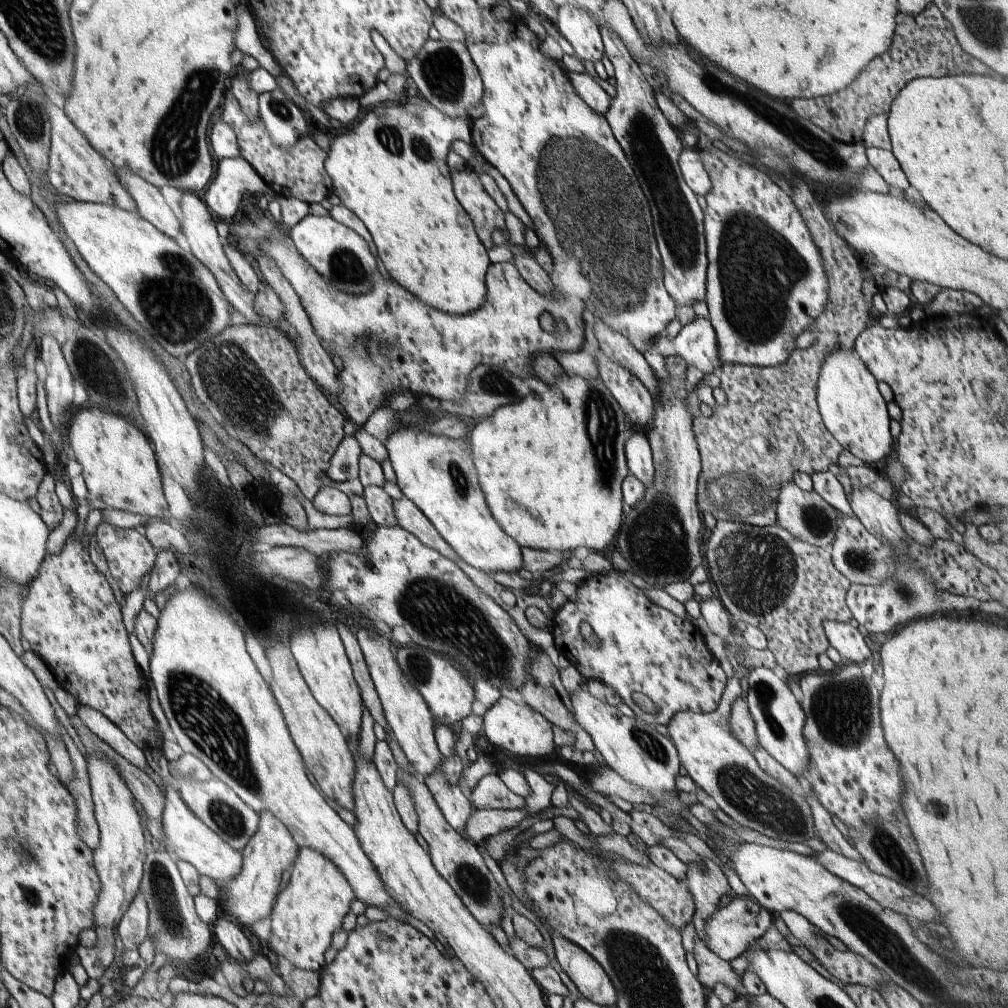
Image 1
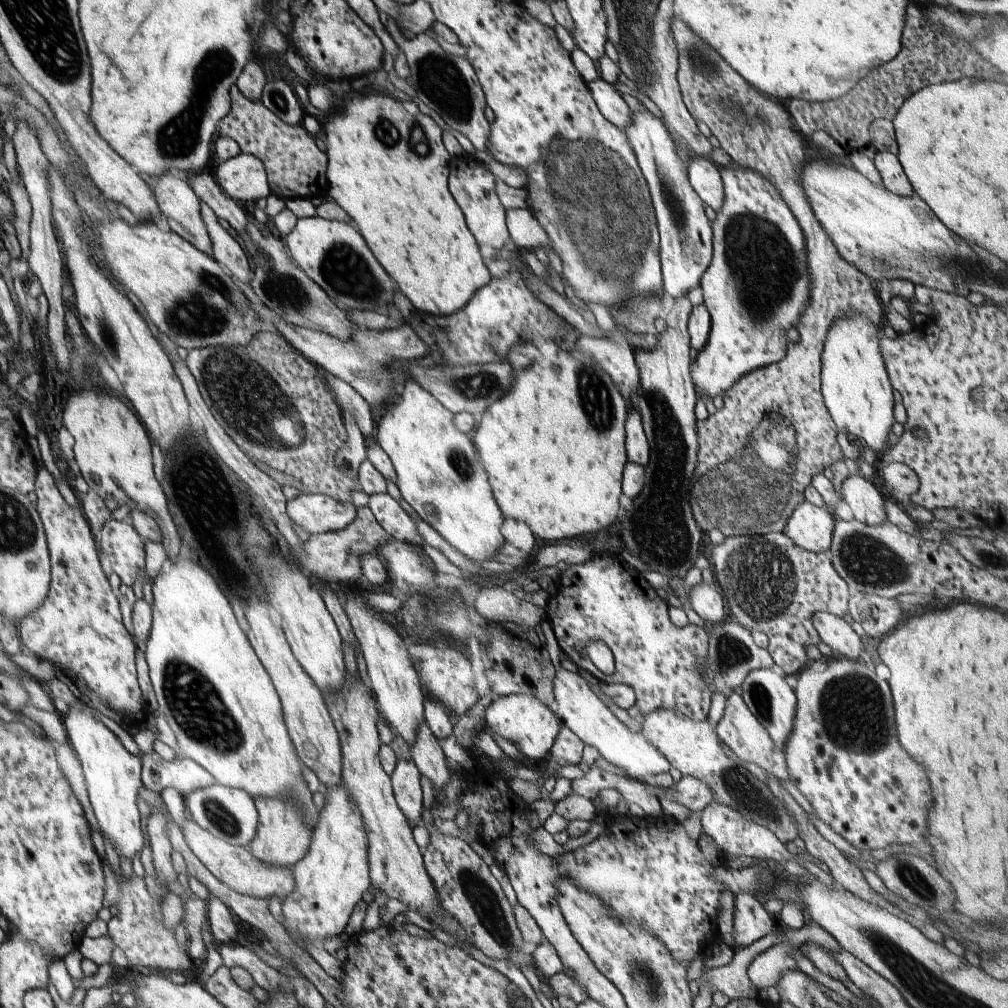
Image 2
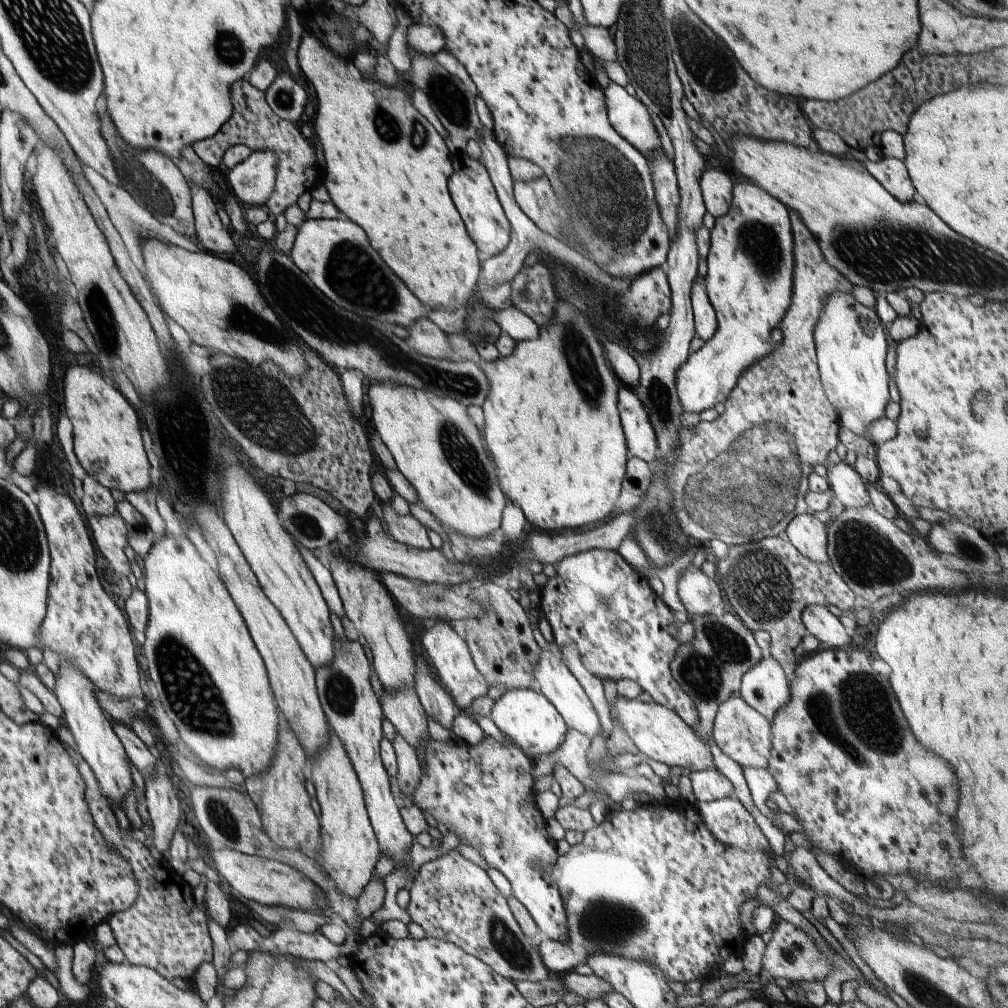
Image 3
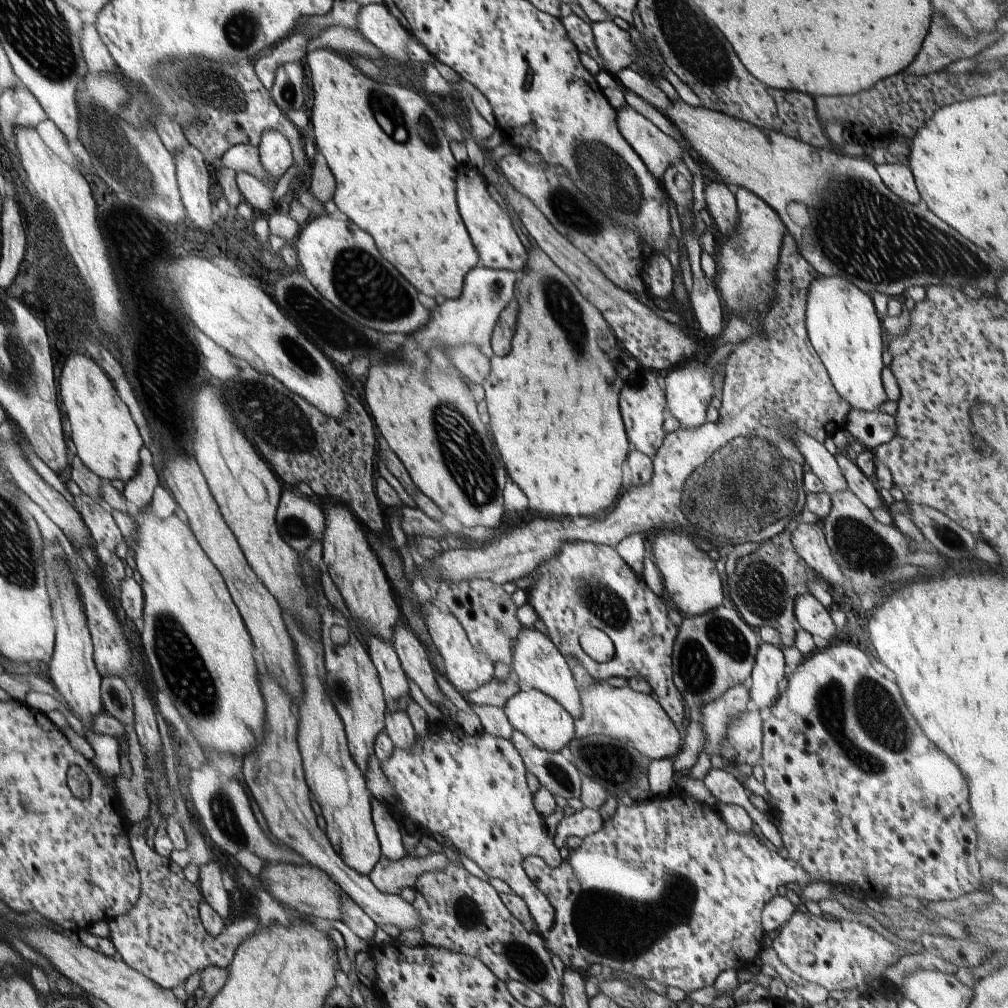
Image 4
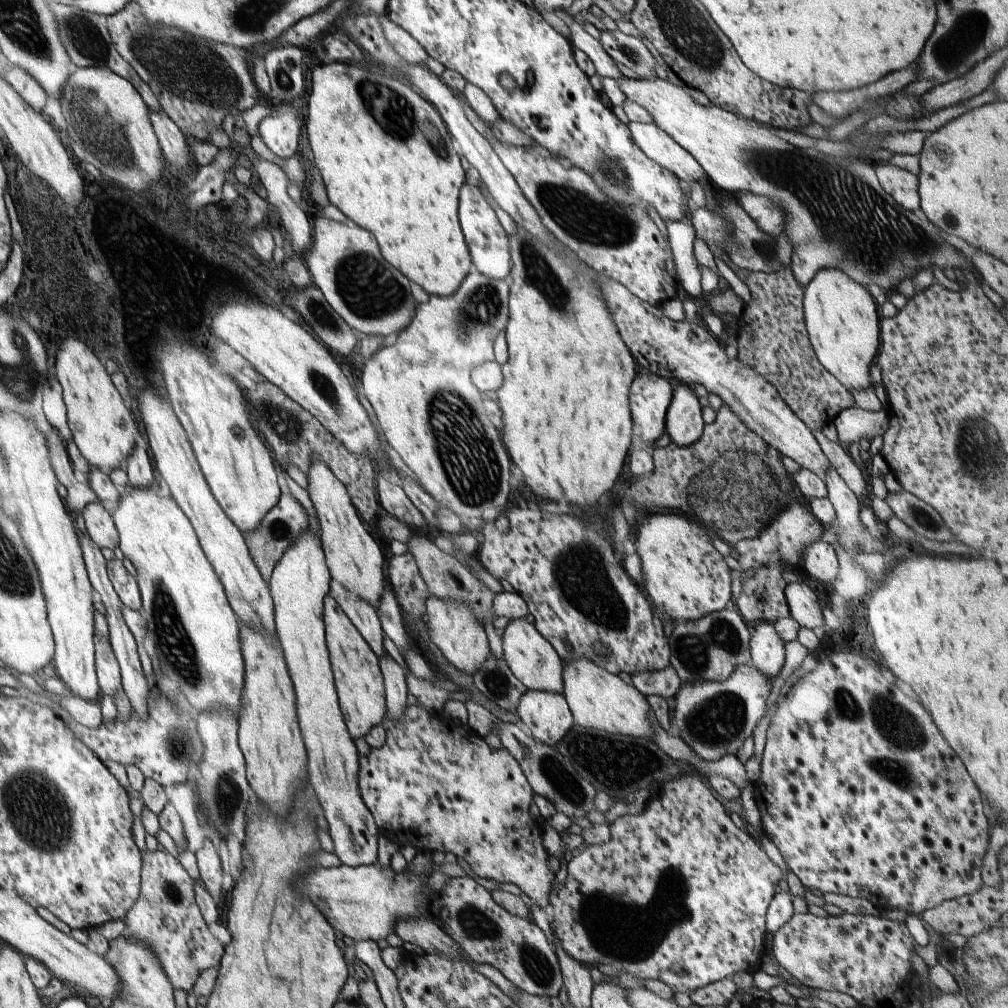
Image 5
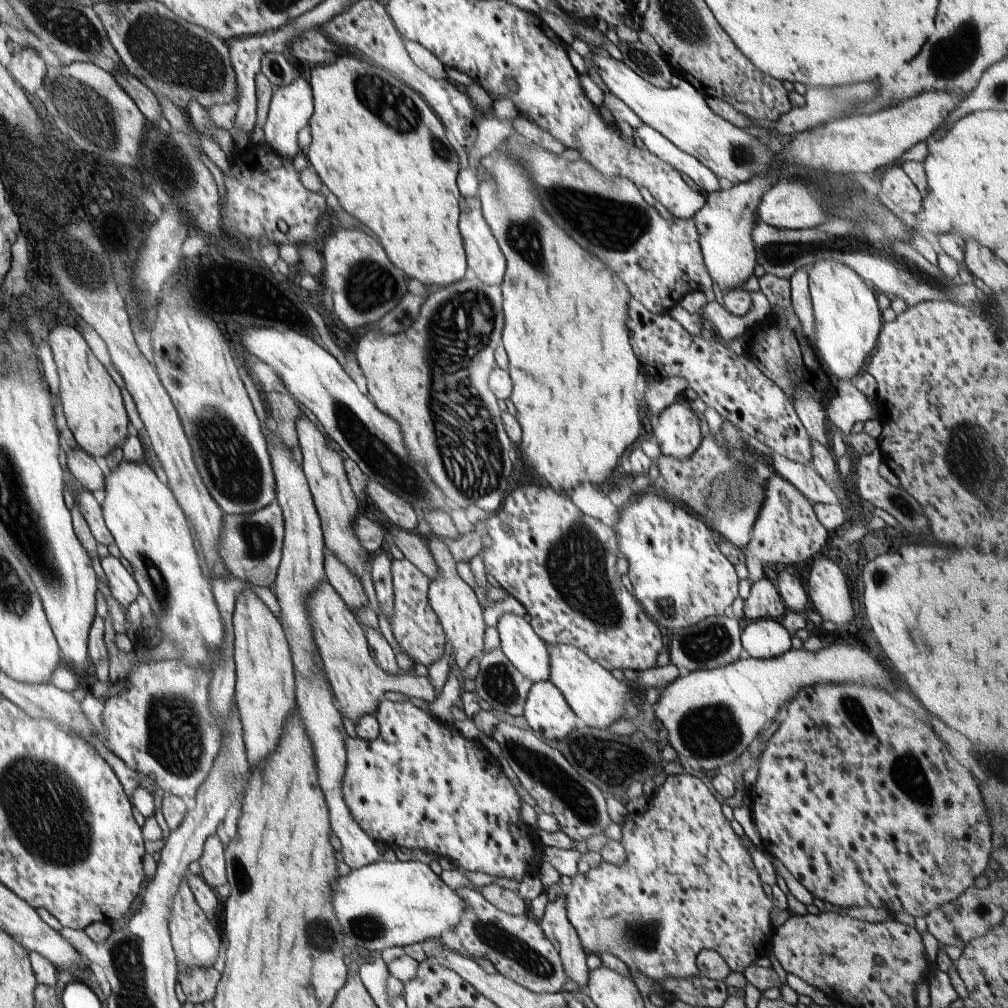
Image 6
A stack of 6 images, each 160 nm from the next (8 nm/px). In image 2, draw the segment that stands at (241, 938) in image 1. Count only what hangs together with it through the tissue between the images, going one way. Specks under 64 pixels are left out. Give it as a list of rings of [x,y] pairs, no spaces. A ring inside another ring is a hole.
[[[209,892],[207,901],[207,921],[216,941],[234,944],[236,924],[232,911],[215,894]]]

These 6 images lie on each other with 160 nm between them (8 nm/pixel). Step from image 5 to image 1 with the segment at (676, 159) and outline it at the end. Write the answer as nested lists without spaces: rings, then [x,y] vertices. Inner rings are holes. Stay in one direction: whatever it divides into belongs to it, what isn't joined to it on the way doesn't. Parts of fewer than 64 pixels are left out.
[[[568,72],[567,75],[580,98],[598,114],[605,115],[610,108],[612,98],[600,87],[600,84],[587,72]]]

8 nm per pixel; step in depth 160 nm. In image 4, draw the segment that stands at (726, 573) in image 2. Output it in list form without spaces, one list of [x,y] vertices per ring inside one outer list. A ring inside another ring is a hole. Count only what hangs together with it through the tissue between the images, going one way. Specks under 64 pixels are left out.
[[[766,541],[766,543],[761,545],[755,552],[744,555],[736,561],[734,573],[728,576],[726,582],[728,582],[730,598],[734,601],[736,609],[743,620],[756,631],[762,626],[772,626],[772,628],[776,628],[781,634],[782,642],[780,648],[783,648],[784,646],[792,646],[795,644],[796,629],[800,626],[793,614],[794,598],[798,595],[809,593],[808,587],[806,586],[806,582],[809,580],[819,582],[827,589],[830,587],[824,582],[824,579],[816,574],[816,572],[796,554],[795,550],[786,550],[782,545],[774,546],[771,541]]]

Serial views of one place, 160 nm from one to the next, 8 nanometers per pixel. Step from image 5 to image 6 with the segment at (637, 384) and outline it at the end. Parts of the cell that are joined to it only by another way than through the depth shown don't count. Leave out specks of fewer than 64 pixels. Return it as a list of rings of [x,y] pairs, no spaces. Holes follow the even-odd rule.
[[[678,376],[660,378],[656,382],[650,382],[648,379],[643,401],[652,413],[653,420],[672,403],[683,398],[687,388],[689,388],[689,382]]]

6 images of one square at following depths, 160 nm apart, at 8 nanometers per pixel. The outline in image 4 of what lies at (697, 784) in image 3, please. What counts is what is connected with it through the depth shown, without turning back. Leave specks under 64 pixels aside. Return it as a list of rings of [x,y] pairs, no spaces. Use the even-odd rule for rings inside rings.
[[[712,768],[703,778],[703,782],[718,803],[741,806],[750,815],[753,822],[760,826],[762,834],[776,848],[783,846],[779,829],[767,817],[765,807],[755,805],[755,801],[751,799],[751,794],[735,776],[732,776],[732,774],[724,769]]]

